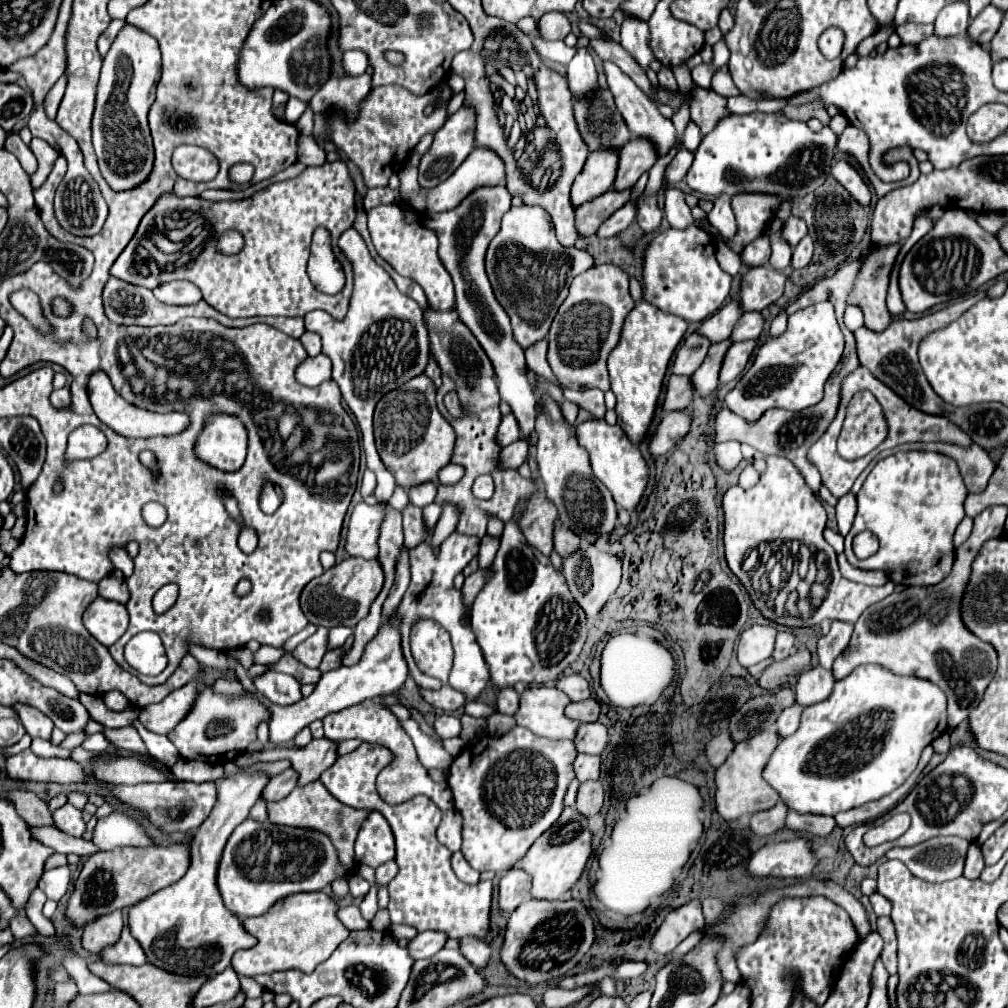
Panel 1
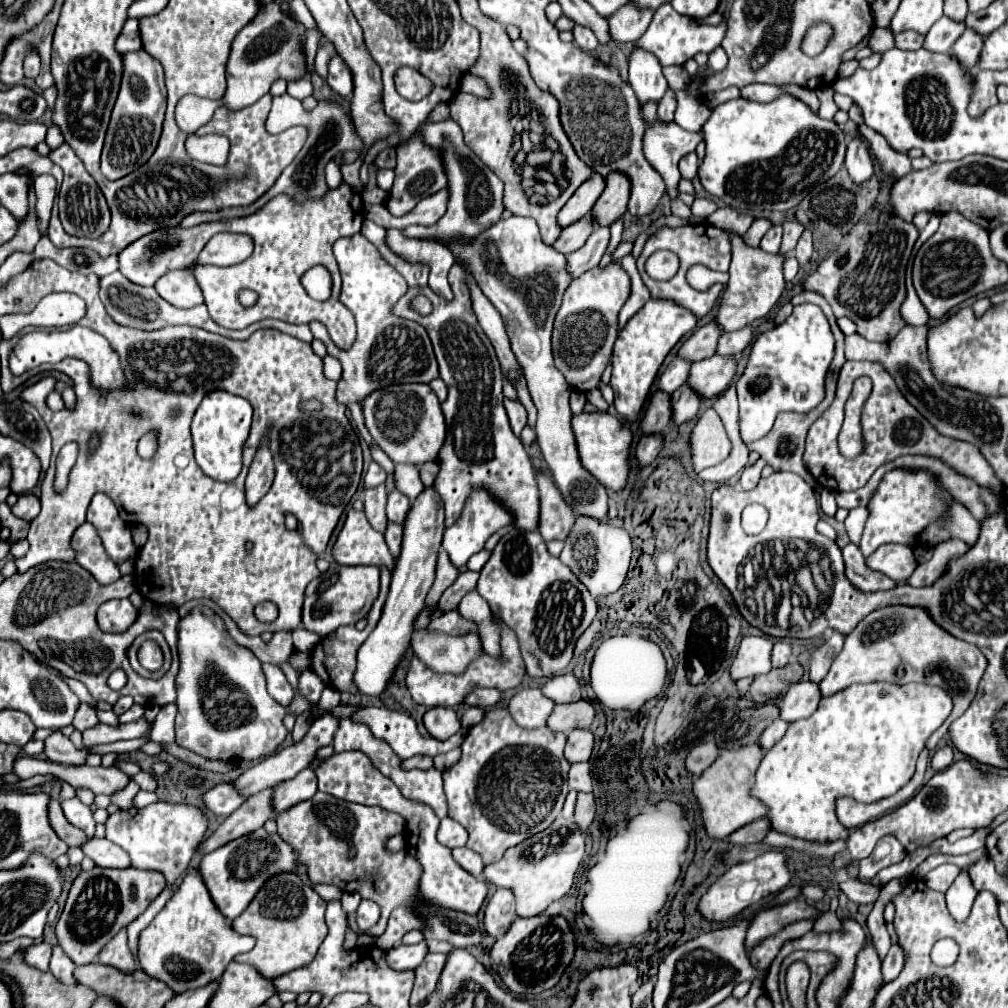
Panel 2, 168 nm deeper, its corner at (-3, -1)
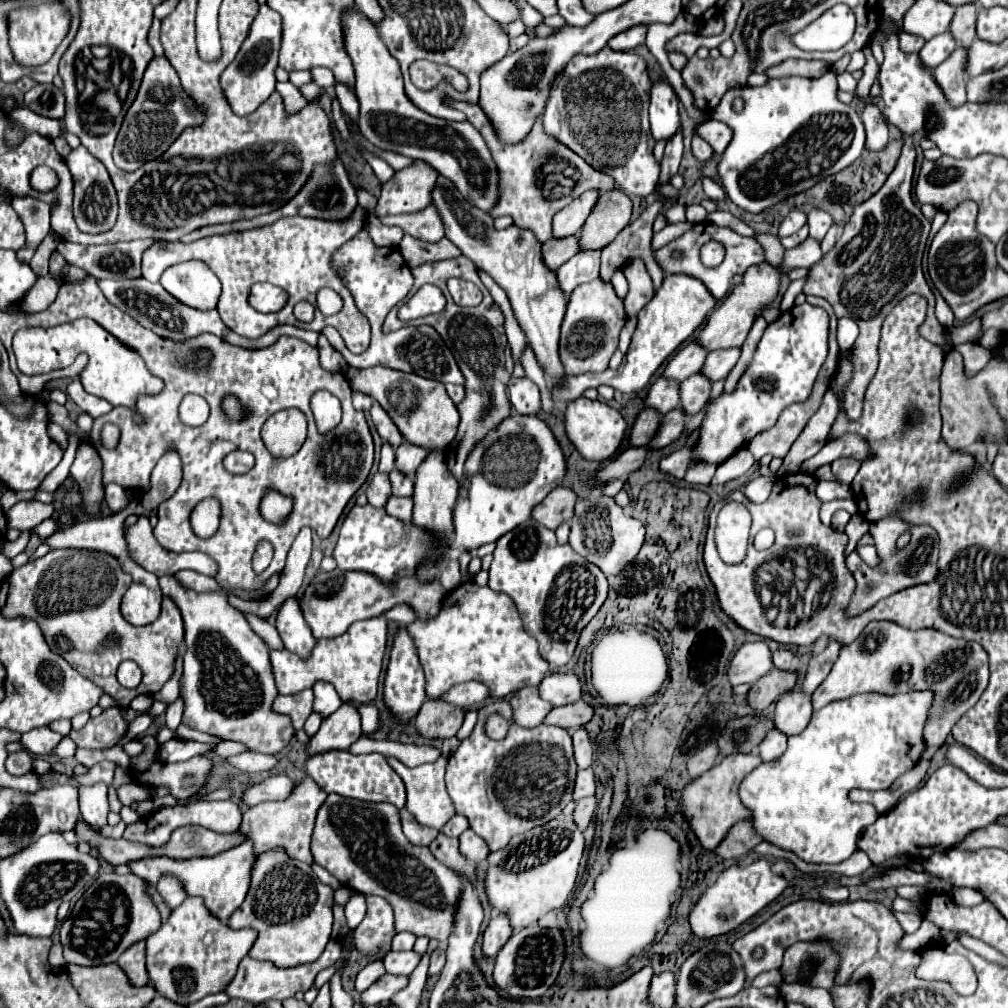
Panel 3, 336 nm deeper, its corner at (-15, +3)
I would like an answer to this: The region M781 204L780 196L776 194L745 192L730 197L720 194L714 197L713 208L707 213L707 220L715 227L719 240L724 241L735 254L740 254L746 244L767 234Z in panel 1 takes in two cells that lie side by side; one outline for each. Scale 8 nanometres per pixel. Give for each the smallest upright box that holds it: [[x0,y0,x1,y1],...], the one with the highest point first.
[[724,192,781,254],[707,194,736,241]]

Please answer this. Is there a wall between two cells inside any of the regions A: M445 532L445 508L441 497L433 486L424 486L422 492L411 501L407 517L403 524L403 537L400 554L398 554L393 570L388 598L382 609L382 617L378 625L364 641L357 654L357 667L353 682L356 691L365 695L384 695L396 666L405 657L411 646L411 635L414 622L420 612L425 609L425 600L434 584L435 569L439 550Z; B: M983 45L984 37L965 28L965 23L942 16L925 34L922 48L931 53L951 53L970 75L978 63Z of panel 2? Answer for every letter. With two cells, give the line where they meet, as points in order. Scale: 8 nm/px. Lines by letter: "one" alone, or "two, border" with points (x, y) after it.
A: one
B: two, border (965, 28), (949, 48), (949, 52)

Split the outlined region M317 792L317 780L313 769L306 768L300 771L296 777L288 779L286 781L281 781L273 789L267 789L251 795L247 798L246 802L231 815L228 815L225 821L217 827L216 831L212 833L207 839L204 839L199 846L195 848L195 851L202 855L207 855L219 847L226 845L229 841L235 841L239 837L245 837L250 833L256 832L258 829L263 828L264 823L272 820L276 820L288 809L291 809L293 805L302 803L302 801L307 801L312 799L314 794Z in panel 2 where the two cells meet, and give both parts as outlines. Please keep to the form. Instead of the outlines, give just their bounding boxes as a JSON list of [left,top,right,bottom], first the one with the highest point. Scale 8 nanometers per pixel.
[[270,768,317,820],[195,789,273,855]]

